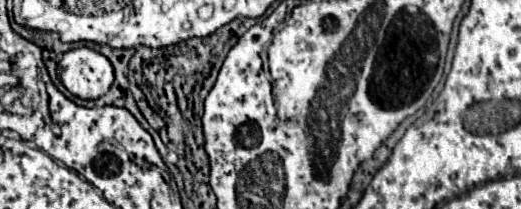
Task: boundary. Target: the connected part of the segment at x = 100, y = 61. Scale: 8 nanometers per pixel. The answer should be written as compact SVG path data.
M89 47L63 53L57 69L63 85L81 99L99 99L113 83L113 67L109 59Z

